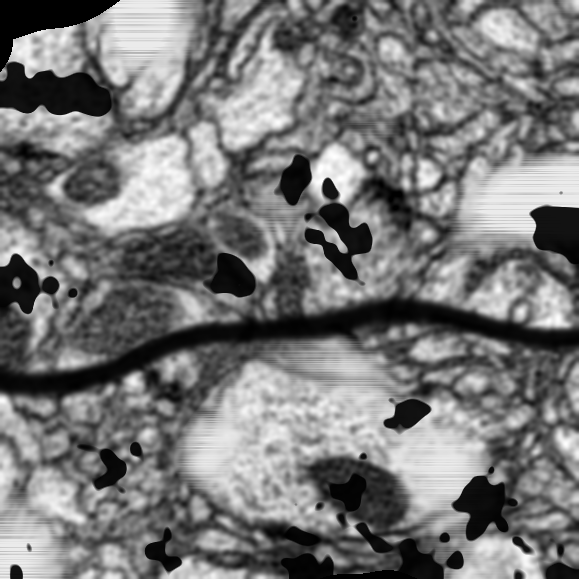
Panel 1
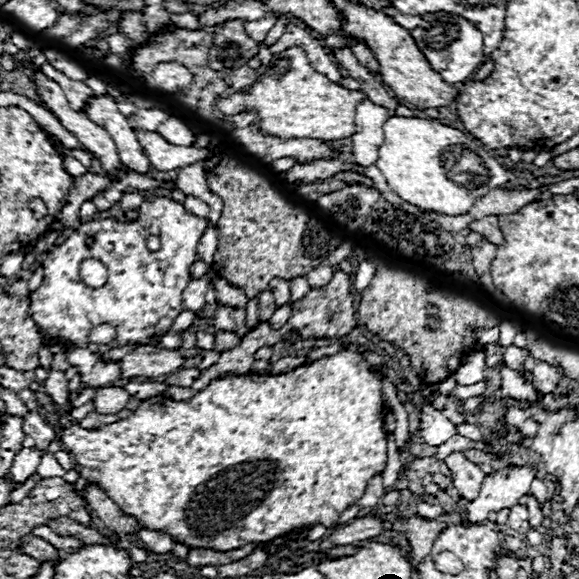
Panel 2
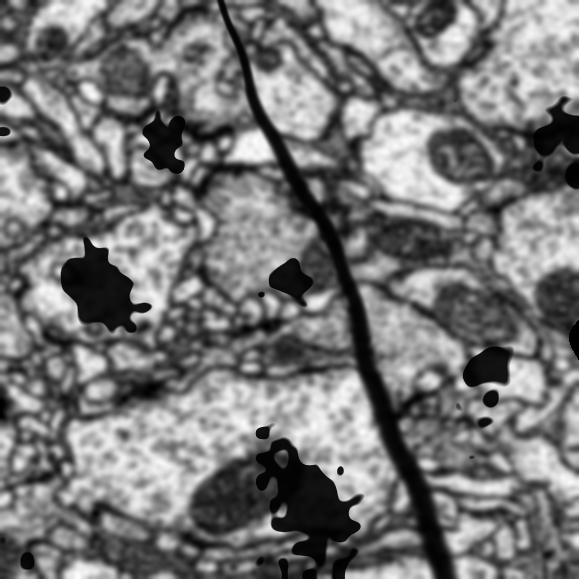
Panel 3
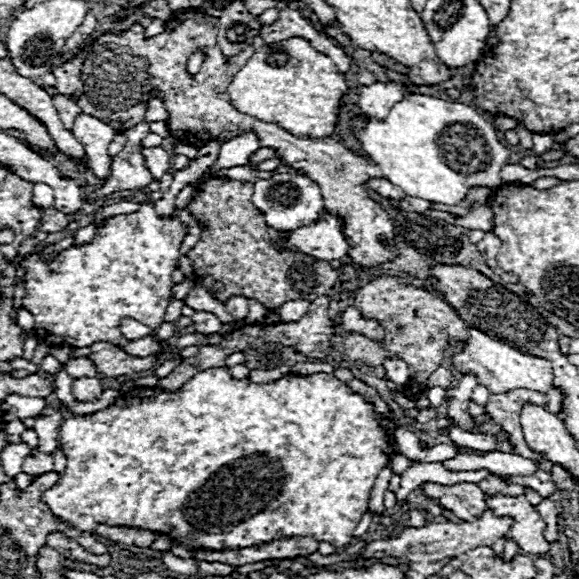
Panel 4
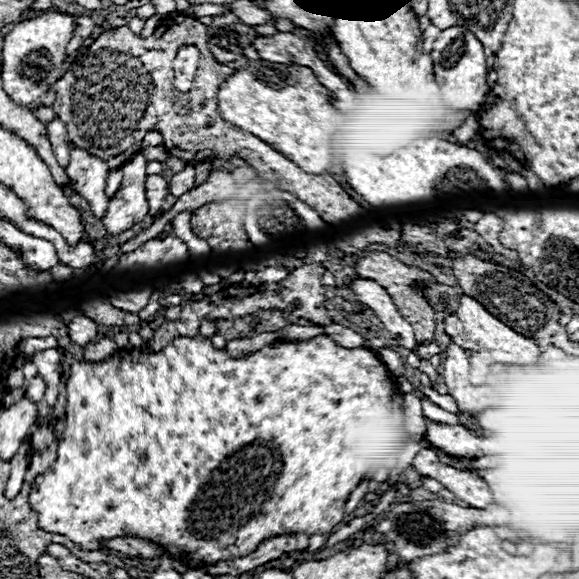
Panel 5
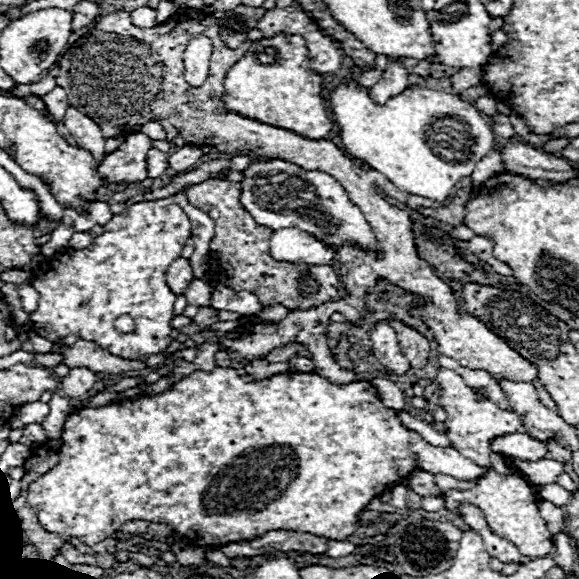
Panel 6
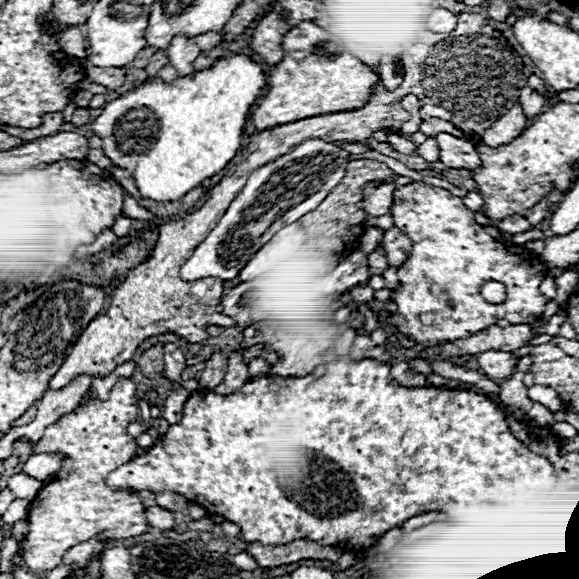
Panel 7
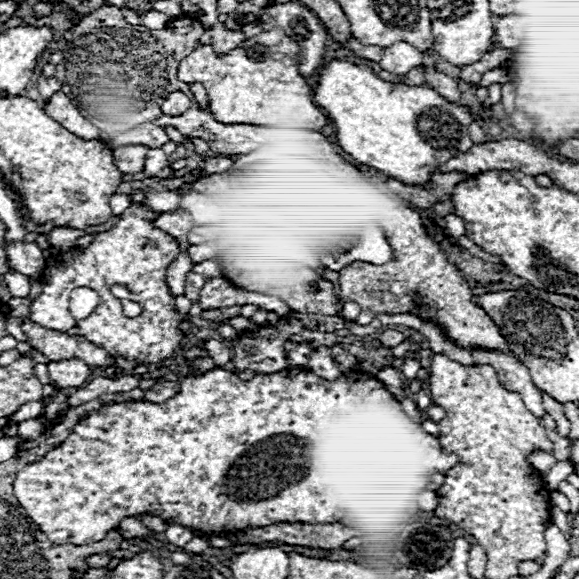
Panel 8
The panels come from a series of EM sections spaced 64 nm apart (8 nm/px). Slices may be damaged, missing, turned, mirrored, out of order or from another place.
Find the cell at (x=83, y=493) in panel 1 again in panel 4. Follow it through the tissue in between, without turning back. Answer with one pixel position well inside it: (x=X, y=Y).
(x=466, y=501)

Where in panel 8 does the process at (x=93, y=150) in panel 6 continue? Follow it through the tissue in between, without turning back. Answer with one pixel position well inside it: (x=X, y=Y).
(x=61, y=108)

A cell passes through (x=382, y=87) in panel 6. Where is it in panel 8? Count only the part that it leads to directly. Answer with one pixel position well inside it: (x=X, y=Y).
(x=399, y=58)

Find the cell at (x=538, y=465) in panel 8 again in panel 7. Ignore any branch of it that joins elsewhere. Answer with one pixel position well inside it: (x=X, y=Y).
(x=45, y=466)

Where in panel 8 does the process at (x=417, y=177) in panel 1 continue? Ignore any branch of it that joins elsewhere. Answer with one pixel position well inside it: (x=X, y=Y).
(x=156, y=161)

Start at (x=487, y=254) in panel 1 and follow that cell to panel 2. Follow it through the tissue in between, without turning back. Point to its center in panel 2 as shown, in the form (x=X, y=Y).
(x=131, y=202)

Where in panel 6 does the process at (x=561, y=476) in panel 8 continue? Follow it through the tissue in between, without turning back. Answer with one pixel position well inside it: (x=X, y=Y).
(x=541, y=473)

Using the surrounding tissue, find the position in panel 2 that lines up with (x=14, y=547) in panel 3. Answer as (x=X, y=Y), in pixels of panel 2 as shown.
(x=21, y=541)

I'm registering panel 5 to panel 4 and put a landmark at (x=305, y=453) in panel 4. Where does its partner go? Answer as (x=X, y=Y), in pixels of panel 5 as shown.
(x=296, y=435)

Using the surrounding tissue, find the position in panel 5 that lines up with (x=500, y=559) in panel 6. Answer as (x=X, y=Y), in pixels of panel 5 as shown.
(x=513, y=545)

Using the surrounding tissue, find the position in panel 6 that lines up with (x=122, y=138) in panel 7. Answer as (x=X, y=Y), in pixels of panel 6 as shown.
(x=458, y=141)

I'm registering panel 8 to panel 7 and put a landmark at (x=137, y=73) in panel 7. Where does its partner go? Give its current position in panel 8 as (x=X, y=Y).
(x=441, y=76)

